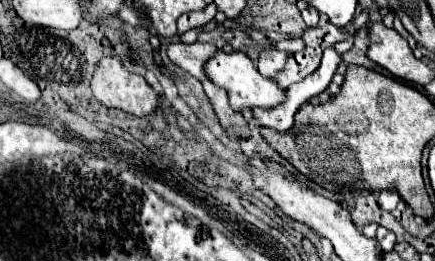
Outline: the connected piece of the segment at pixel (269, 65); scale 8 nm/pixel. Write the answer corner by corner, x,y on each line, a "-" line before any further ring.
267,46
267,48
261,52
261,56
259,56
257,68
259,68
259,74
261,74
261,76
265,76
265,78
269,78
269,80
275,80
275,76
283,70
285,62
287,62
287,54
285,54
285,52
279,52
279,50

